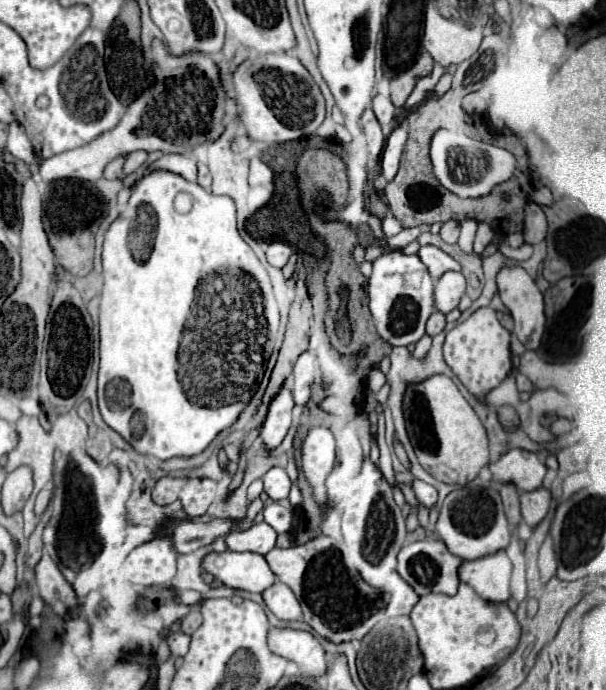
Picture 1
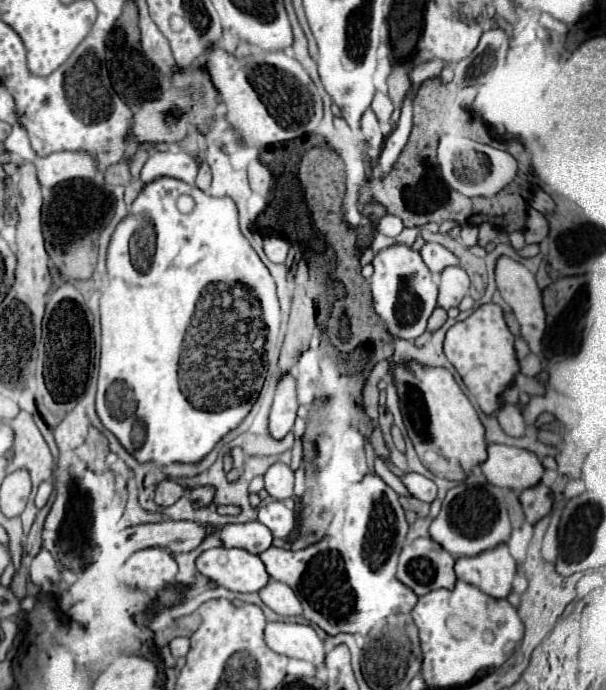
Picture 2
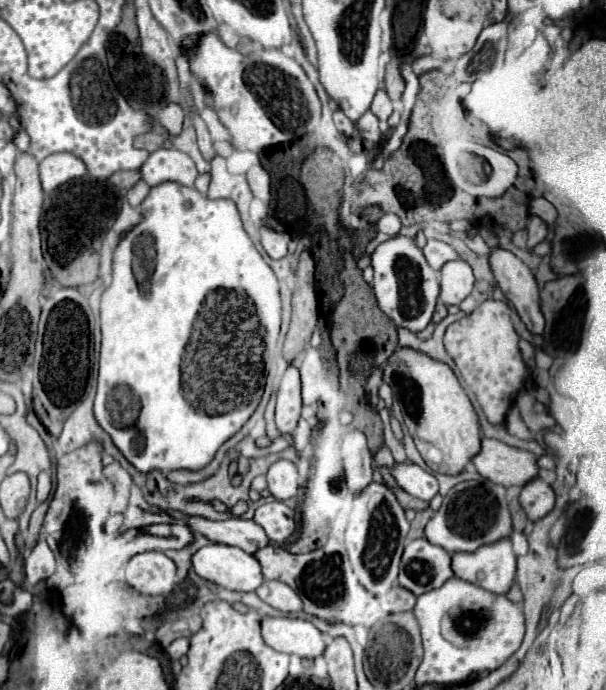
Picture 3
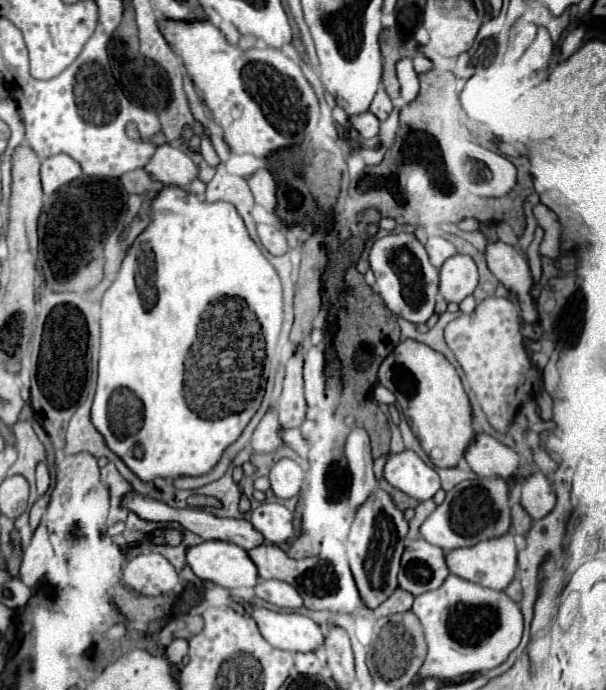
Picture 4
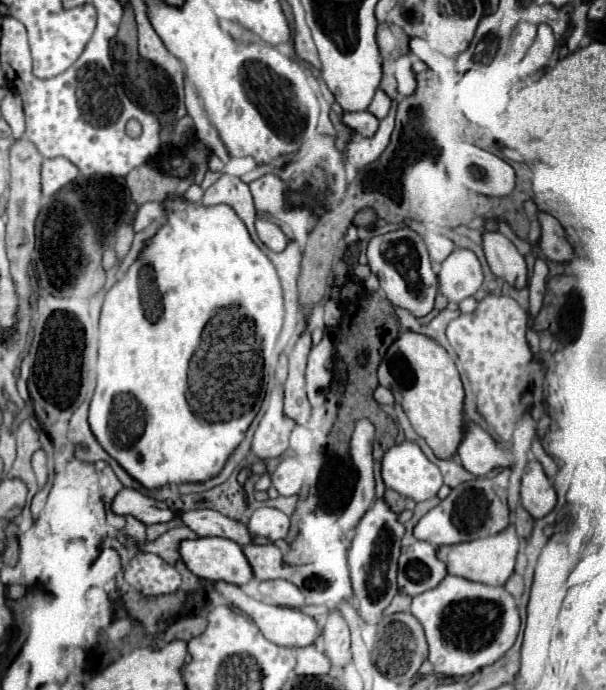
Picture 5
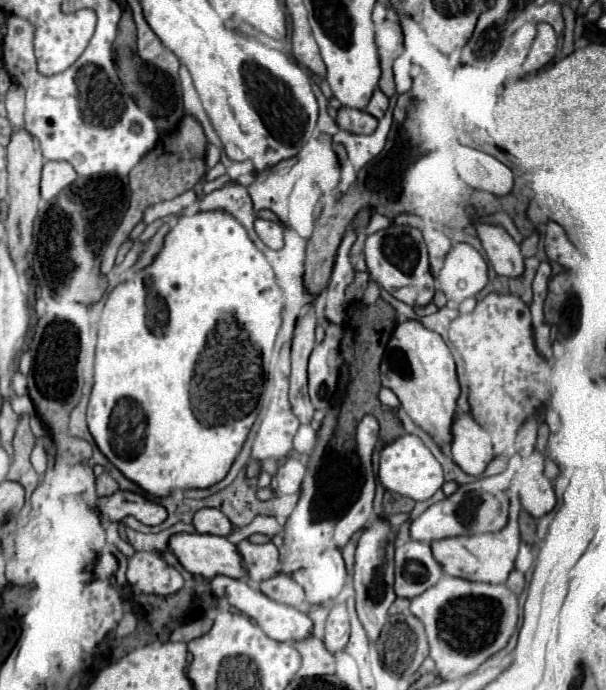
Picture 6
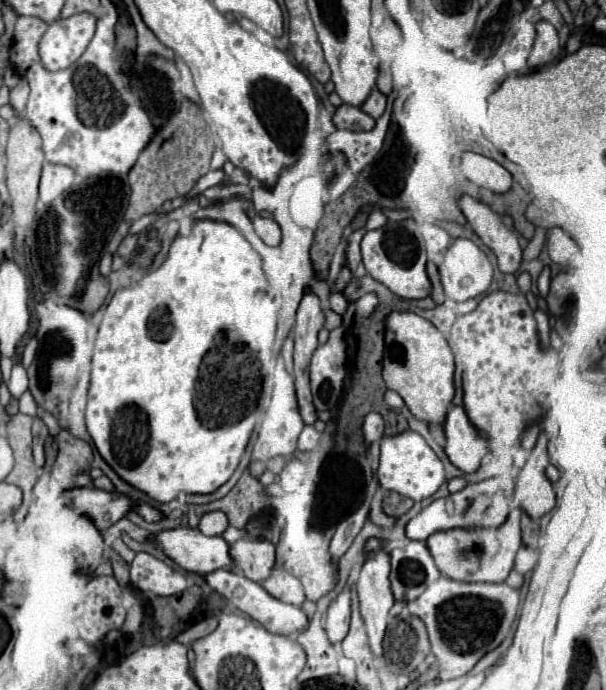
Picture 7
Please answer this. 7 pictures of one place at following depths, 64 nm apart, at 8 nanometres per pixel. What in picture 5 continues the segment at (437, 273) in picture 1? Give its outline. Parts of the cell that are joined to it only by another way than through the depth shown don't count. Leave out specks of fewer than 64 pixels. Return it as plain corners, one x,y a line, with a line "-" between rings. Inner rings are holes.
426,234
424,238
426,246
428,246
428,254
430,254
430,260
432,262
444,262
444,258
448,258
448,254
452,254
452,250
456,248
452,244
452,240
448,240
446,236
440,236
440,234

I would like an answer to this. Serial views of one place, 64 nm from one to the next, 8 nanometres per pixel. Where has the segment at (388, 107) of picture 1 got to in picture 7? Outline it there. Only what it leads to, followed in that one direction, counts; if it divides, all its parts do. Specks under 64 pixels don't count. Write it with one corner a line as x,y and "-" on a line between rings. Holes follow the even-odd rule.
374,88
372,90
372,94
368,96
368,100
360,106
366,114
370,114
374,120
378,120
382,114
384,114
384,110
386,110
386,96
378,90
378,88

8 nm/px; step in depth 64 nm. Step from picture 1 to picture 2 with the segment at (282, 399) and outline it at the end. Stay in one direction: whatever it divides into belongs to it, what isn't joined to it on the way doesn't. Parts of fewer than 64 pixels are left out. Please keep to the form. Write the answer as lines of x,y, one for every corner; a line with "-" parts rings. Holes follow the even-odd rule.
286,374
278,382
278,390
270,408
270,420
268,420
268,434
274,440
282,440
294,426
296,418
296,384
290,374

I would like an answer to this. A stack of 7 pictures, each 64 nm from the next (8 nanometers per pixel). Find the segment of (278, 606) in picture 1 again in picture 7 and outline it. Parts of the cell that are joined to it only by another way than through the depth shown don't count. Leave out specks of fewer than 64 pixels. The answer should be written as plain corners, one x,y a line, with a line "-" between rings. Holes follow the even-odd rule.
276,572
272,574
268,580
262,582
262,588
272,594
274,598
286,602
286,604
294,604
294,606
302,606
302,602
306,600
302,584
296,576
288,574
288,572

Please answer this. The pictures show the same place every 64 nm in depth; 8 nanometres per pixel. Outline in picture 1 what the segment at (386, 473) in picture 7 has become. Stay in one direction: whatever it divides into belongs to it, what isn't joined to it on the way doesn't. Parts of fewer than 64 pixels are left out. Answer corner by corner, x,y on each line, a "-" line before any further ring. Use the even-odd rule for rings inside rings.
414,480
412,482
412,490
414,490
416,498
420,500
420,504
424,504
426,508
432,508
436,504
436,500
438,500
436,488
430,486
430,484
426,484
426,482
422,482
422,480

